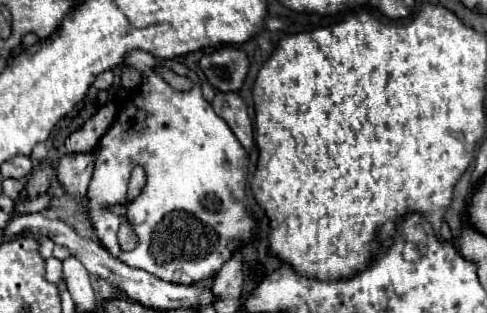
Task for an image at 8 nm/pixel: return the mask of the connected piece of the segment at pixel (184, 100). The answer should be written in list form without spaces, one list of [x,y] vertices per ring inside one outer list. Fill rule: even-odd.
[[[131,51],[125,57],[125,65],[137,69],[143,73],[145,83],[135,89],[129,99],[121,101],[117,107],[115,121],[111,129],[101,137],[95,155],[95,173],[87,191],[89,197],[89,217],[97,231],[97,237],[105,245],[105,249],[121,259],[123,263],[143,269],[163,281],[179,283],[179,285],[191,285],[209,277],[215,277],[223,263],[235,255],[235,251],[251,245],[255,241],[255,217],[249,215],[249,211],[243,207],[245,197],[245,179],[247,179],[247,163],[249,157],[229,125],[215,115],[211,105],[201,95],[201,81],[199,77],[189,71],[183,63],[171,61],[171,59],[157,59],[145,51]],[[155,67],[167,67],[177,75],[189,77],[193,81],[193,87],[189,91],[177,91],[173,89],[157,71]],[[135,167],[145,169],[145,187],[141,189],[141,195],[127,205],[127,219],[139,237],[139,243],[133,251],[121,251],[117,241],[117,229],[121,223],[121,217],[111,211],[111,205],[123,205],[129,175]]]

